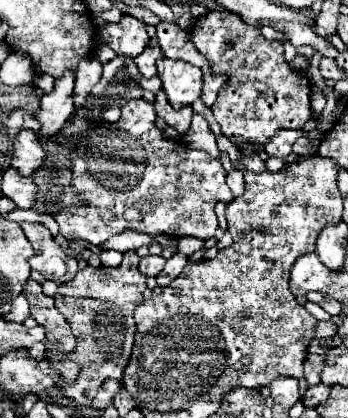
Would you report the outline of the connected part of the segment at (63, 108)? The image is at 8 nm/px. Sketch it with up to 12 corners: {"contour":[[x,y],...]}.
{"contour":[[75,74],[41,98],[39,138],[55,134],[75,110]]}

